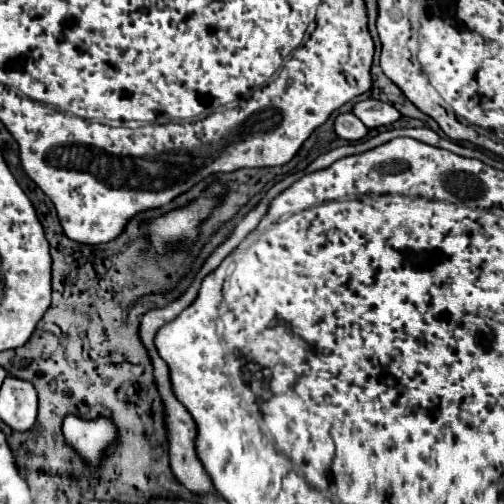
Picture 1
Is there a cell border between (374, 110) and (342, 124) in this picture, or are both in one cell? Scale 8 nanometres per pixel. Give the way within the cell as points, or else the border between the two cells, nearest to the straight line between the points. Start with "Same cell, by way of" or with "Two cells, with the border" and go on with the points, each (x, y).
Two cells, with the border (352, 112), (369, 128)

